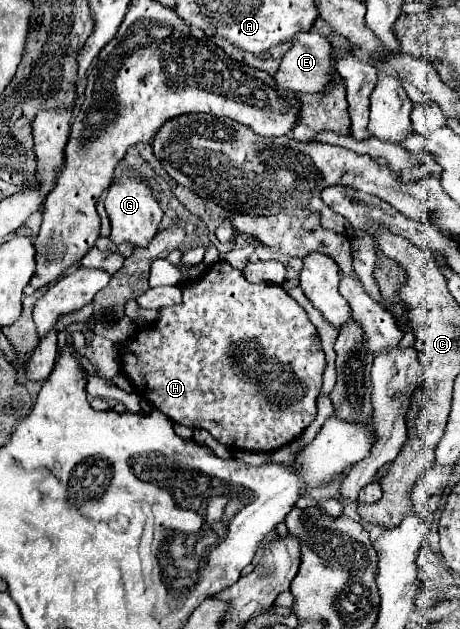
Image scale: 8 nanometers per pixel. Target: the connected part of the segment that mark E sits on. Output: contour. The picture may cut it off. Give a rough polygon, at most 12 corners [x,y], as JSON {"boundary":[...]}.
{"boundary":[[316,31],[298,33],[274,79],[318,93],[330,81],[332,45]]}

